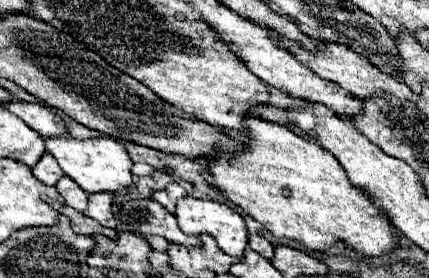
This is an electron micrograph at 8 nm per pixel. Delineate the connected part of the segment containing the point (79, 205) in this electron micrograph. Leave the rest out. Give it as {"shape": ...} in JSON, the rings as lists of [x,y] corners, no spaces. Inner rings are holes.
{"shape":[[[76,186],[72,190],[64,190],[62,198],[64,198],[64,202],[68,206],[72,206],[78,212],[82,212],[86,208],[86,202],[88,202],[88,194],[84,190],[80,190],[80,186]]]}

